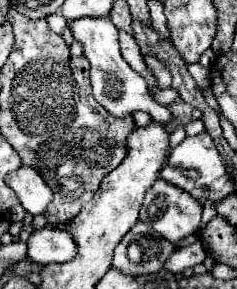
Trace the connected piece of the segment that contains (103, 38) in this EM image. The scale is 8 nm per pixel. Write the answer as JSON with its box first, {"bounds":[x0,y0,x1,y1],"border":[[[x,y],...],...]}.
{"bounds":[68,18,172,124],"border":[[[78,18],[78,20],[70,20],[68,28],[72,30],[72,36],[76,42],[82,44],[84,56],[90,62],[90,82],[92,82],[92,94],[96,98],[96,102],[112,116],[116,118],[124,118],[136,110],[144,110],[148,114],[152,114],[154,120],[168,124],[172,120],[172,112],[160,104],[156,104],[152,100],[152,96],[148,94],[148,84],[146,80],[136,74],[128,62],[120,56],[120,46],[118,46],[118,30],[116,26],[110,22],[110,18]]]}

